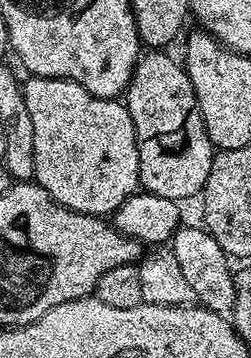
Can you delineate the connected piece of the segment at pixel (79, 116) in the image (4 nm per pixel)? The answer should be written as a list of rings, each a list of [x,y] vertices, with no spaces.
[[[28,77],[22,83],[25,108],[33,120],[34,181],[65,208],[78,214],[111,216],[117,207],[125,204],[131,194],[140,189],[139,157],[133,120],[126,105],[114,98],[93,96],[81,84],[64,78]]]

